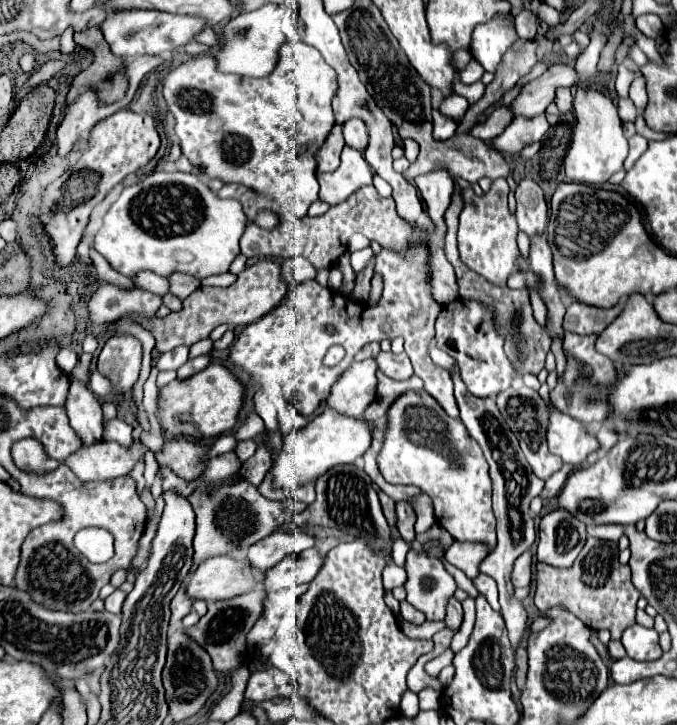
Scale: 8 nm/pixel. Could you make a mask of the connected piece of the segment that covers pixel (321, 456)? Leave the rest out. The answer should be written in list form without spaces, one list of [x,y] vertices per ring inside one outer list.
[[[325,409],[305,427],[293,429],[291,433],[283,435],[283,447],[275,455],[269,469],[273,477],[273,489],[293,491],[309,481],[315,481],[319,475],[323,475],[335,465],[355,463],[355,459],[361,457],[369,445],[371,445],[371,425],[367,421],[345,417],[335,413],[333,409]]]

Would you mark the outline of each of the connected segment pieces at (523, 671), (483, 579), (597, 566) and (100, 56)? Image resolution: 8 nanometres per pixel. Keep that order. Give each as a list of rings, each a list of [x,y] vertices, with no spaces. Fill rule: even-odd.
[[[519,646],[516,649],[515,662],[518,665],[516,673],[516,683],[520,690],[523,689],[526,682],[526,675],[528,671],[528,654],[526,648]]]
[[[477,575],[475,579],[473,579],[473,585],[477,587],[477,591],[489,601],[489,605],[495,609],[495,611],[499,611],[499,601],[497,601],[497,583],[489,577],[489,575]]]
[[[589,537],[583,551],[579,553],[577,561],[569,569],[551,567],[545,563],[537,563],[537,591],[535,591],[535,605],[537,609],[545,611],[553,605],[567,607],[573,615],[577,615],[587,627],[599,631],[607,629],[611,639],[621,639],[621,633],[635,625],[635,605],[641,597],[639,591],[631,583],[631,569],[629,565],[619,563],[619,547],[615,541],[601,541]]]
[[[91,27],[87,31],[75,33],[75,43],[93,53],[93,63],[73,79],[73,87],[69,91],[67,103],[73,101],[75,91],[81,83],[97,89],[99,97],[105,103],[113,103],[113,101],[123,99],[125,87],[127,87],[127,79],[121,73],[123,71],[123,59],[115,57],[109,51],[109,45],[105,43],[101,29]]]

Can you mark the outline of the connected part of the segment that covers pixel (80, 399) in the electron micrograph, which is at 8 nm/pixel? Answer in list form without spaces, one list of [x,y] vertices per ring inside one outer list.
[[[71,377],[71,389],[65,409],[71,427],[81,439],[81,445],[93,445],[101,441],[101,433],[103,433],[101,405],[93,397],[93,393],[75,377]]]

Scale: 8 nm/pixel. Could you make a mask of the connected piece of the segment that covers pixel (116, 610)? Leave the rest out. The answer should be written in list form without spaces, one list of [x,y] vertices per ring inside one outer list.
[[[115,589],[107,599],[105,599],[105,609],[113,615],[121,615],[121,607],[125,601],[125,593],[121,589]]]

